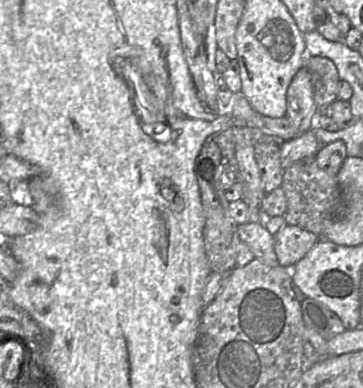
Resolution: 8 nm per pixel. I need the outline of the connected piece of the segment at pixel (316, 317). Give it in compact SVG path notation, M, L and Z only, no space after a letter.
M305 297L301 301L301 311L305 327L314 330L326 340L345 330L338 315L315 299Z

